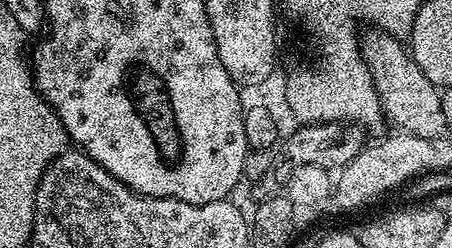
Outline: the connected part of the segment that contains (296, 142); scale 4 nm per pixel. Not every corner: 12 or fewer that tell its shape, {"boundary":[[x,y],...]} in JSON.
{"boundary":[[300,124],[256,198],[280,196],[297,167],[339,171],[365,148],[362,125]]}

